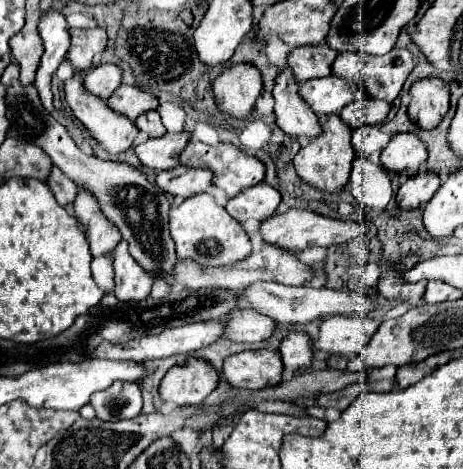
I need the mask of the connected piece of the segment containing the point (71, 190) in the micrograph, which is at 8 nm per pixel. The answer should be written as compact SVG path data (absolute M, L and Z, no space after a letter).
M53 165L53 171L51 171L51 177L47 177L47 185L49 185L49 189L53 191L53 195L55 195L55 199L61 203L61 205L67 205L67 203L71 203L73 199L75 199L75 195L77 195L77 185L69 179L69 177L65 177L55 165Z

